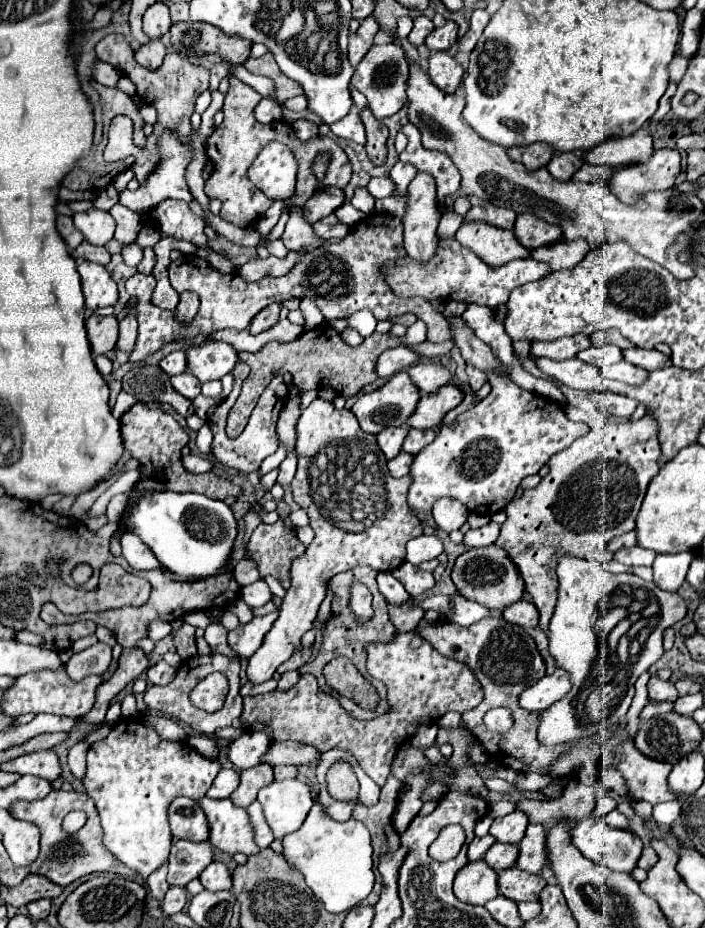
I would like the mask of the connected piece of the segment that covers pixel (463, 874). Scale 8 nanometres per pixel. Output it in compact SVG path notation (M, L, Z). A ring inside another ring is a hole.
M483 859L469 861L457 871L453 881L453 893L463 903L485 905L499 895L497 873Z

